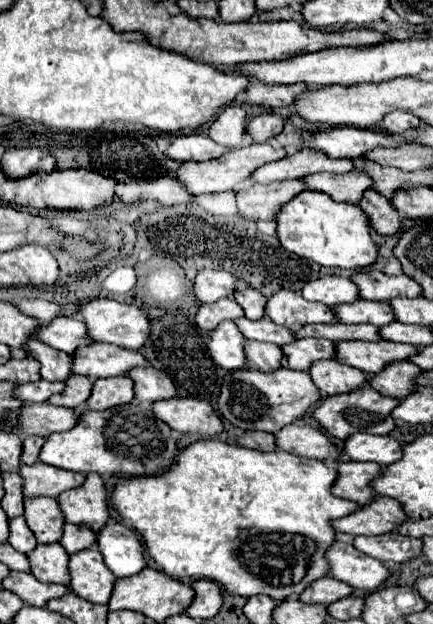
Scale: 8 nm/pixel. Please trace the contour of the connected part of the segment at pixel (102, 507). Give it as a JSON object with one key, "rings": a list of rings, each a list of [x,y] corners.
{"rings":[[[89,474],[81,488],[63,492],[57,500],[69,522],[87,526],[93,532],[105,528],[111,518],[105,482],[97,474]]]}

